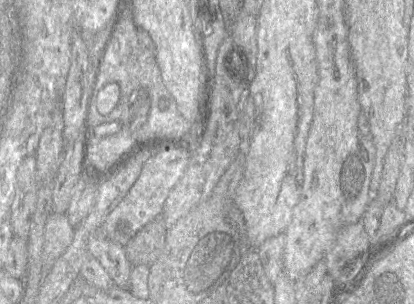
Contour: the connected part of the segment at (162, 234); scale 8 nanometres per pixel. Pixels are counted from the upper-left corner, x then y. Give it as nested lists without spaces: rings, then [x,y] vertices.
[[[161,216],[141,228],[125,246],[130,264],[150,267],[163,252],[167,231]]]

